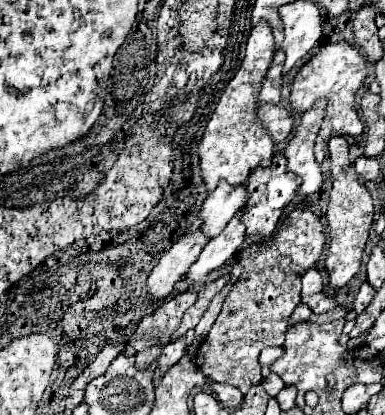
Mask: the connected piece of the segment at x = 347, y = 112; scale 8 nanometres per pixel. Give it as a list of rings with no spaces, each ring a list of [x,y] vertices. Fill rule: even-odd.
[[[336,42],[320,46],[320,50],[300,68],[300,72],[294,78],[292,92],[290,92],[290,104],[296,112],[306,112],[312,102],[318,98],[328,98],[326,118],[322,120],[322,128],[316,138],[316,160],[322,164],[326,156],[326,144],[332,136],[360,136],[364,130],[364,124],[356,110],[356,92],[362,88],[364,80],[368,76],[368,58],[350,42]]]

